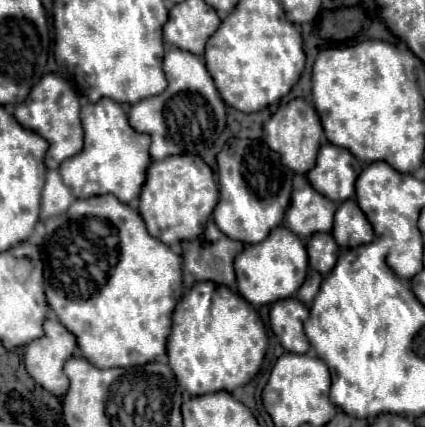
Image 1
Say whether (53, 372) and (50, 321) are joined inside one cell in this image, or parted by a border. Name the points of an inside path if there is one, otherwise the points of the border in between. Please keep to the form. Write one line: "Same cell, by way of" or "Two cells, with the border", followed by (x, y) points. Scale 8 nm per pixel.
Same cell, by way of (50, 370), (50, 349)

